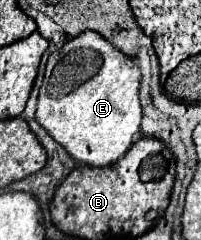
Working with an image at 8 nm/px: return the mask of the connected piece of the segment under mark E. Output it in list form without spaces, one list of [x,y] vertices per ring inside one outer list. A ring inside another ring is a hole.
[[[93,30],[81,32],[79,36],[69,38],[61,50],[57,50],[49,56],[45,78],[43,78],[43,84],[39,90],[35,120],[79,164],[109,166],[125,156],[125,152],[131,148],[131,144],[135,142],[135,138],[139,134],[139,124],[141,124],[139,82],[141,82],[141,72],[133,58],[129,58],[121,50],[113,48],[97,32],[93,32]]]

